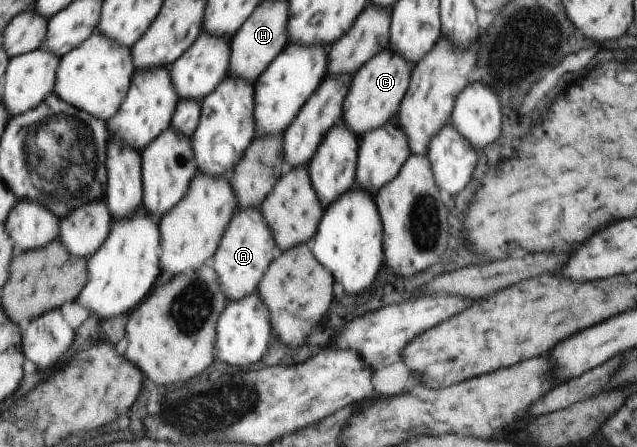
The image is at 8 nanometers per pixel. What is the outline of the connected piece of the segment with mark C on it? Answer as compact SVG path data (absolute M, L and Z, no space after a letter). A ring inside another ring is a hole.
M377 53L361 73L353 75L353 89L349 89L349 101L345 101L345 117L341 121L353 129L353 133L367 133L388 123L398 112L407 93L415 65L405 61L401 53Z

